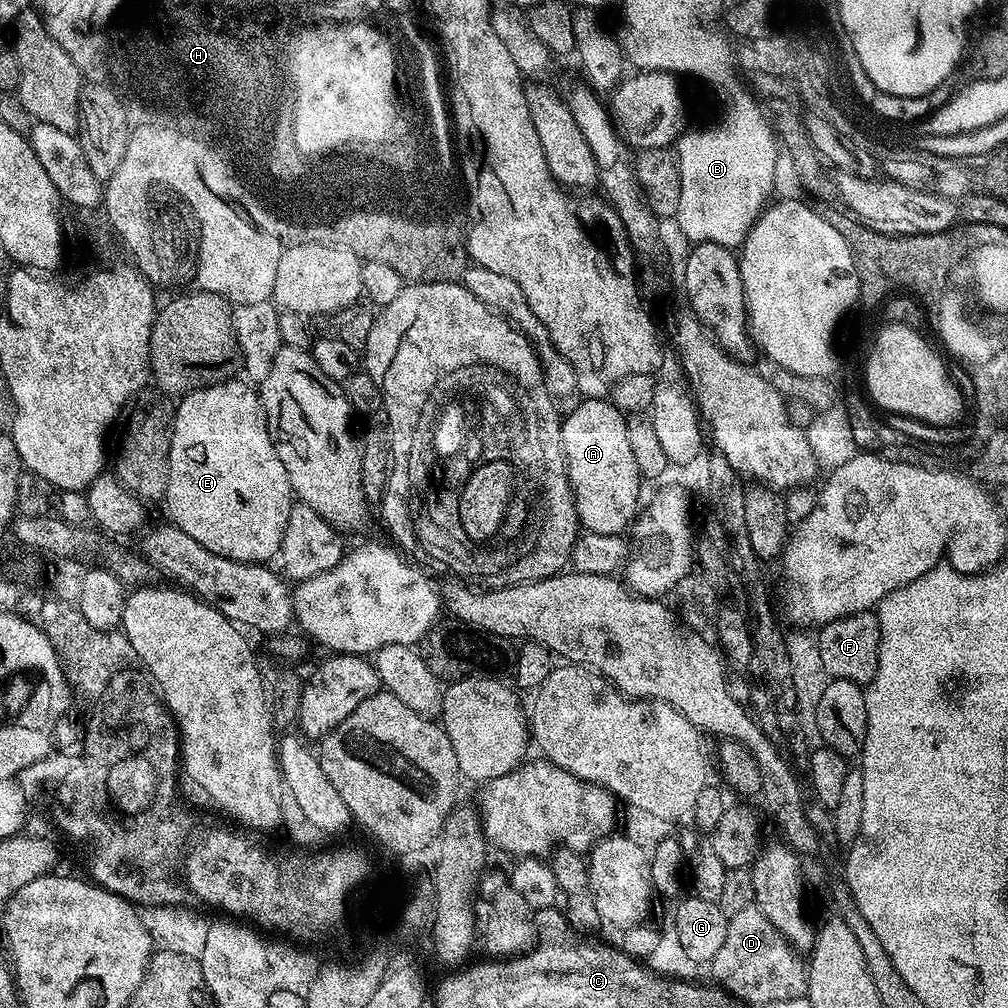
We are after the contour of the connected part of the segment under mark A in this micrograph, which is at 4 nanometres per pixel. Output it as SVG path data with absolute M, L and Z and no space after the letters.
M579 404L563 417L561 446L581 525L594 535L627 533L628 523L637 519L641 507L642 477L626 435L625 413L617 408L612 412L592 412Z

